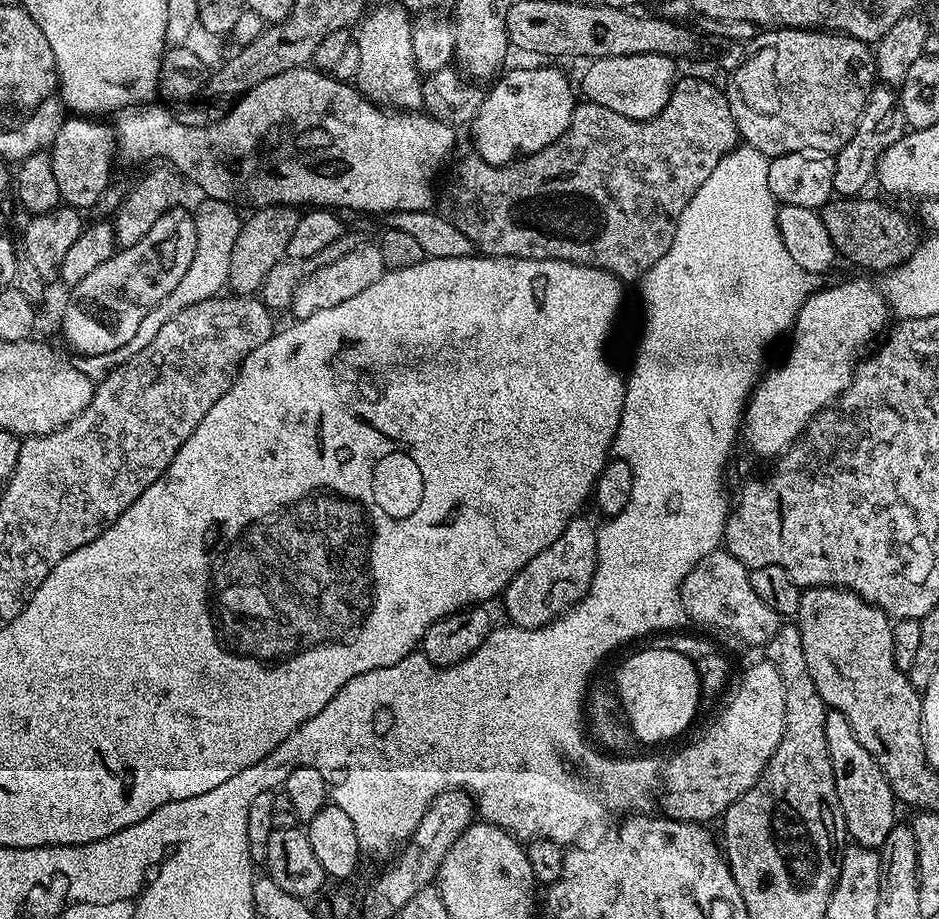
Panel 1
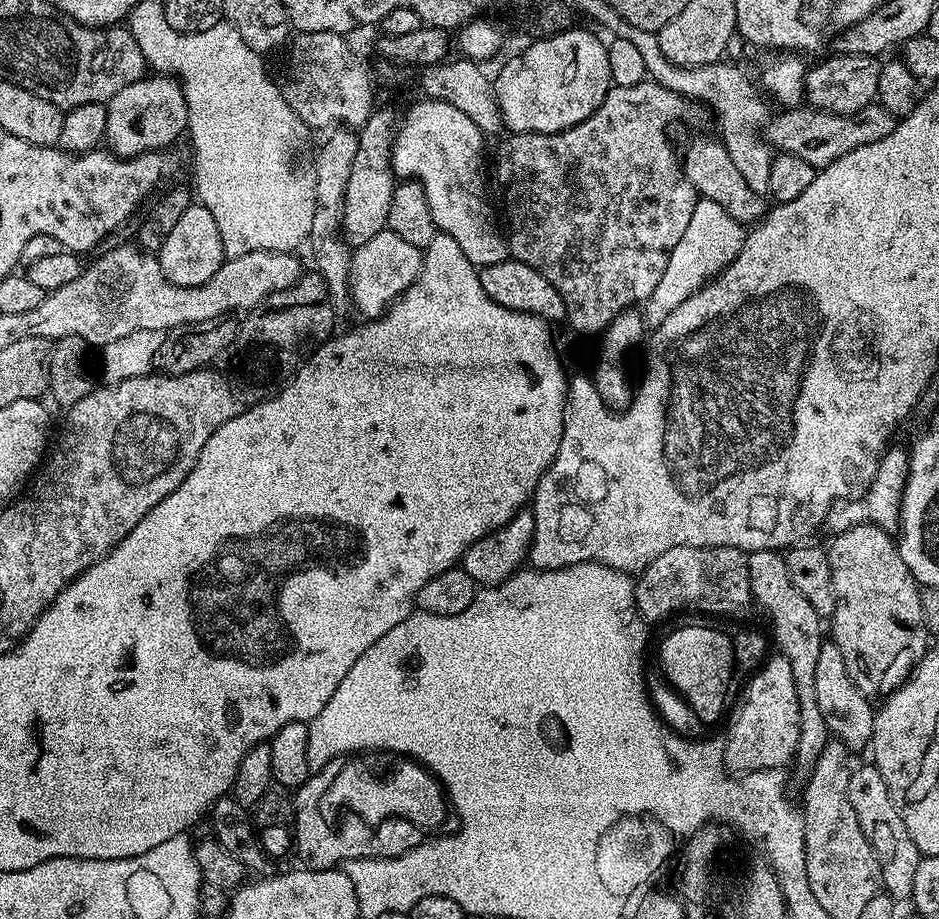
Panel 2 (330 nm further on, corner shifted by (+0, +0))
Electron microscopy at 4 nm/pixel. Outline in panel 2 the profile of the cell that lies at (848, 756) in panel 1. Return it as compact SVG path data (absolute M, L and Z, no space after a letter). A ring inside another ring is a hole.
M831 642L824 643L818 650L818 662L814 662L814 694L818 694L818 710L822 710L822 718L835 739L841 740L849 750L867 749L871 745L876 721L873 701L854 686L854 678L850 678L850 670L846 670L842 650Z

